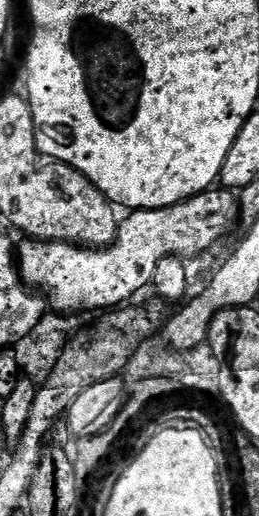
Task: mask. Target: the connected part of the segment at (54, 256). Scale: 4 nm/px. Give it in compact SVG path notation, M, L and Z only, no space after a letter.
M213 187L205 193L188 197L184 201L174 203L161 209L138 209L127 214L128 217L119 222L116 238L112 245L105 249L86 249L78 245L67 245L61 241L37 241L24 239L18 245L18 264L20 278L33 291L39 291L60 313L80 313L83 309L100 309L111 311L125 303L131 302L135 293L149 288L154 279L154 271L158 271L158 263L167 257L200 257L208 253L232 228L237 228L240 220L238 197L231 189Z

